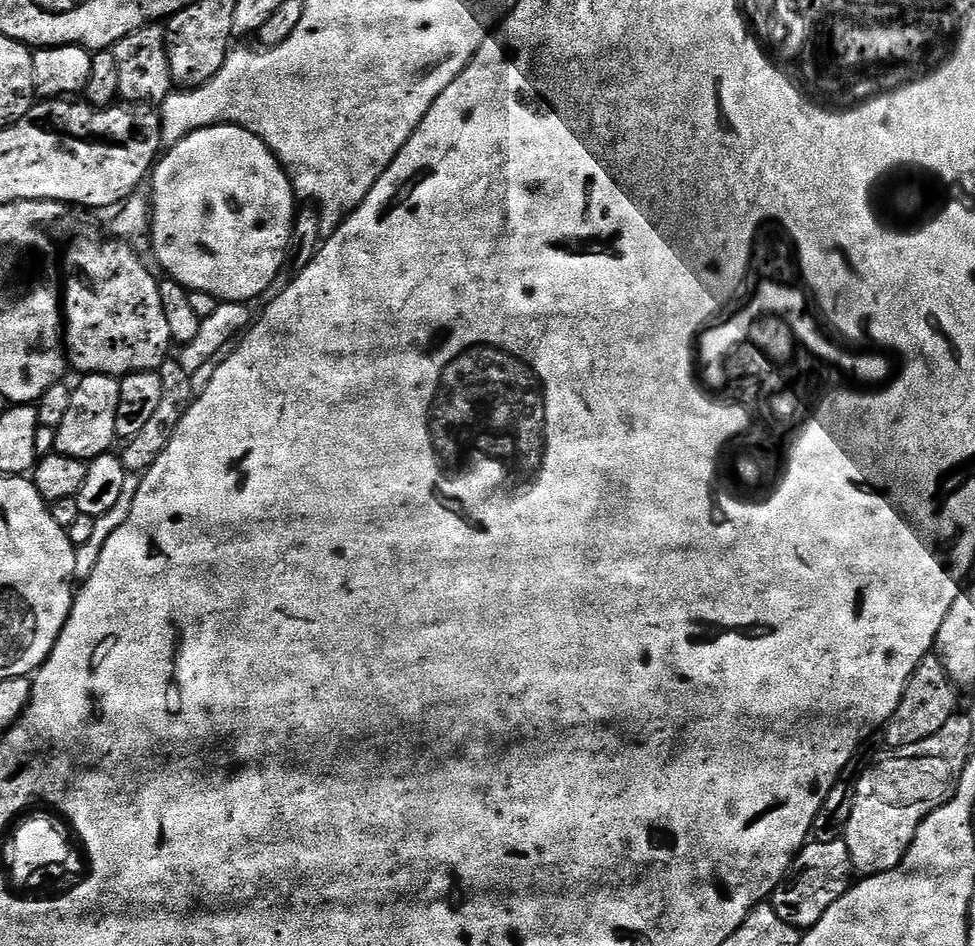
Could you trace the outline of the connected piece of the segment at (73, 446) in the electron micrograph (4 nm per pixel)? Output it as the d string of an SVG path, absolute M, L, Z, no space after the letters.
M89 372L81 375L79 379L80 381L72 388L70 410L66 410L66 418L62 418L62 422L54 430L55 451L87 462L98 458L104 452L112 452L114 448L112 443L117 443L114 418L118 418L120 382L117 377L107 376L101 372Z

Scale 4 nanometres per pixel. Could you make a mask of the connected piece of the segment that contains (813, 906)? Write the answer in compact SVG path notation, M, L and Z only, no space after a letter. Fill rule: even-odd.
M813 839L792 859L782 882L772 892L770 903L782 922L790 922L790 926L807 930L820 921L822 914L826 914L838 898L847 894L853 883L852 859L844 839L830 842Z

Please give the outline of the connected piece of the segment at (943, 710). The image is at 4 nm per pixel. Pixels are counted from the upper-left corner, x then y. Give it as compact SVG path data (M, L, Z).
M929 654L914 670L914 674L908 679L906 690L898 702L898 710L890 714L887 724L882 729L884 740L889 749L901 748L902 746L914 746L914 742L922 742L922 738L930 738L930 734L936 734L950 722L950 718L957 715L956 708L957 685L946 674L942 662Z

